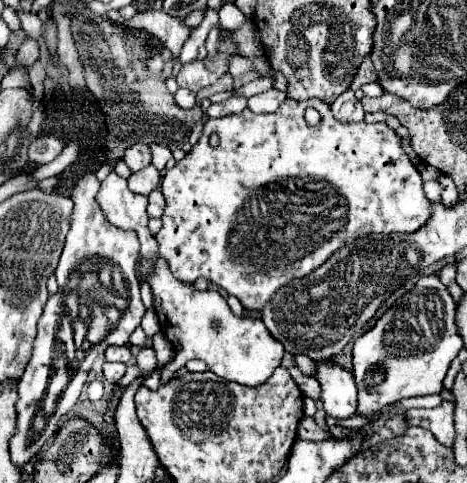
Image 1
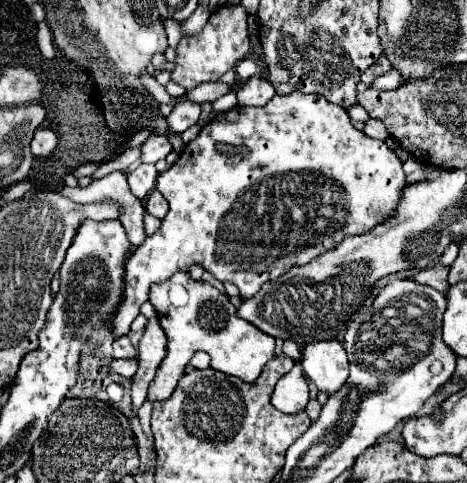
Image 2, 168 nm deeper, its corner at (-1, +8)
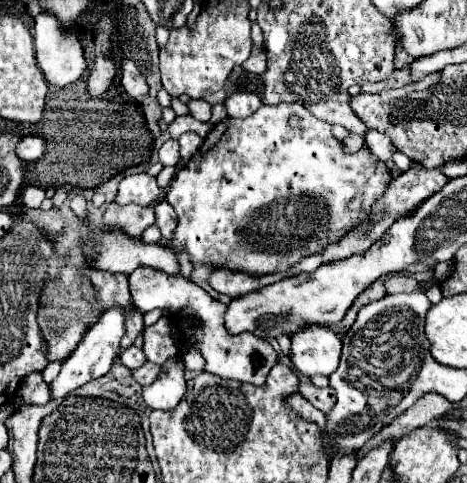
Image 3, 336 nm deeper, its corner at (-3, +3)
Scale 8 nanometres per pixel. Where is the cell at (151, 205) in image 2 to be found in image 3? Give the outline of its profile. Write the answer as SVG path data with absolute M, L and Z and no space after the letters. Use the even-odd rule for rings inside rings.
M158 201L154 205L154 211L156 211L156 227L162 231L162 237L168 241L174 233L176 221L178 221L176 213L168 201Z

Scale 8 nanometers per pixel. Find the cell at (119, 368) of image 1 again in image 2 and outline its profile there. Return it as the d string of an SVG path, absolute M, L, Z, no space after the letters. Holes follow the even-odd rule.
M130 358L130 360L112 360L110 368L114 372L126 376L126 378L132 378L136 374L136 370L138 370L138 360L136 358Z

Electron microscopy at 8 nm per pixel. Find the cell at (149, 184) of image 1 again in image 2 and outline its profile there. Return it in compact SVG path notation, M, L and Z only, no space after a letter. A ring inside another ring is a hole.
M140 164L134 172L128 172L130 190L136 194L138 200L144 200L146 196L152 194L156 186L156 178L158 178L158 172L154 164Z

